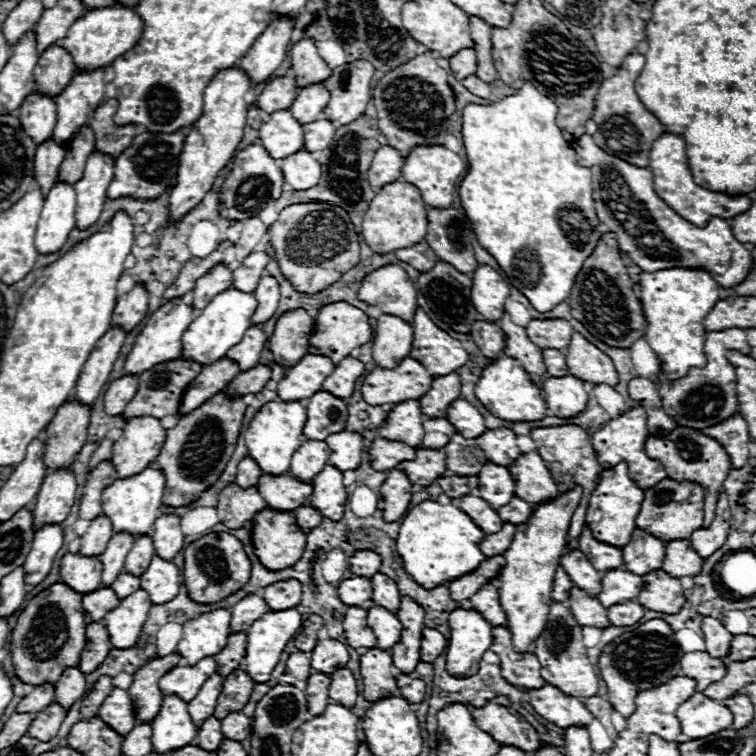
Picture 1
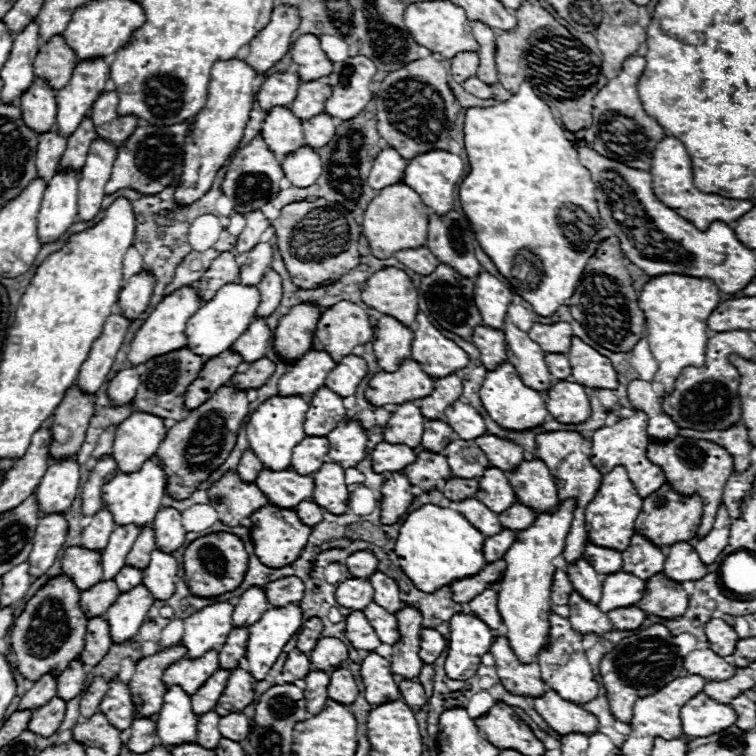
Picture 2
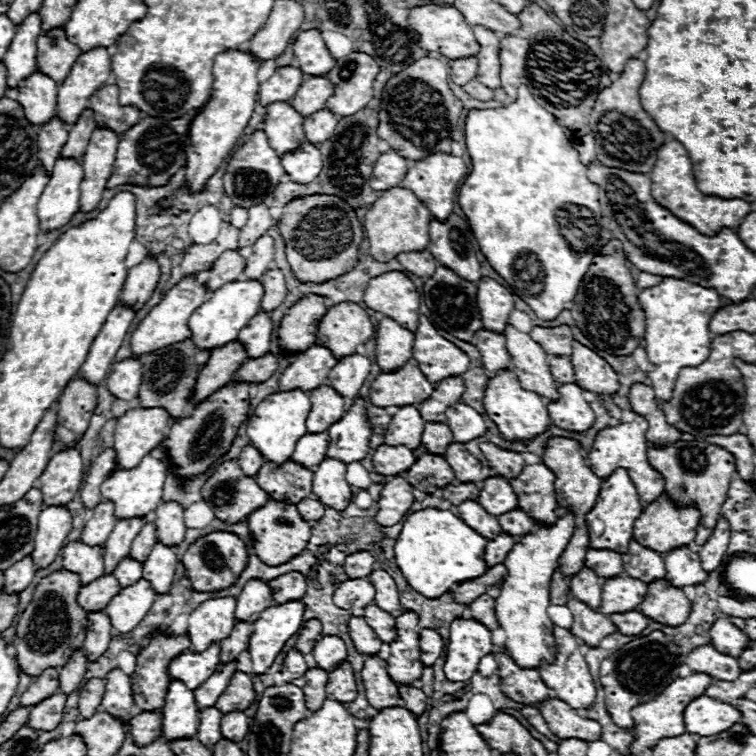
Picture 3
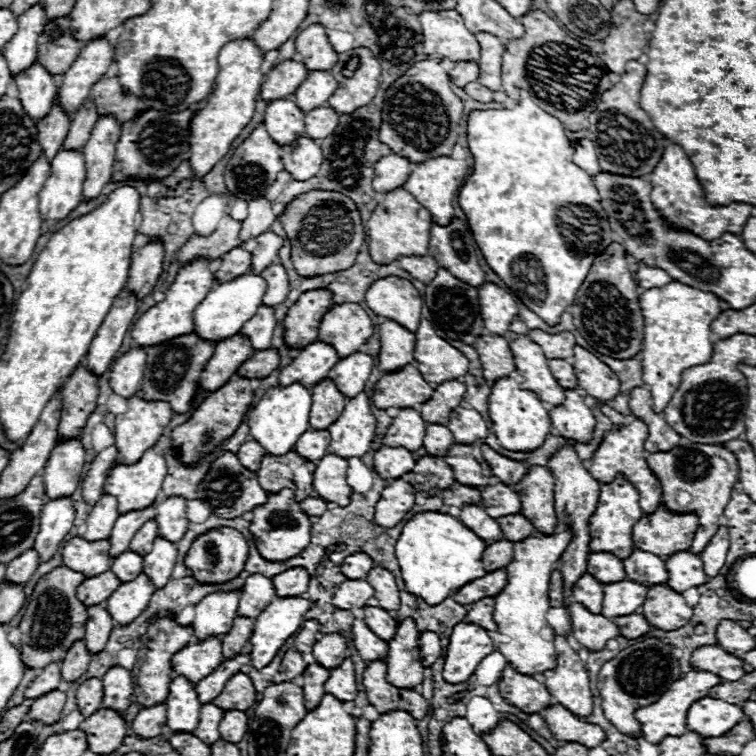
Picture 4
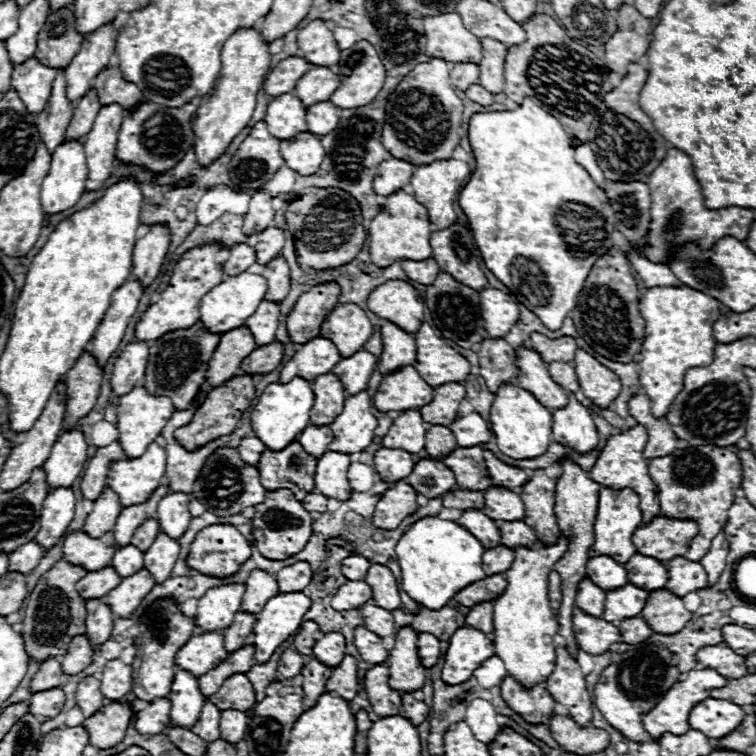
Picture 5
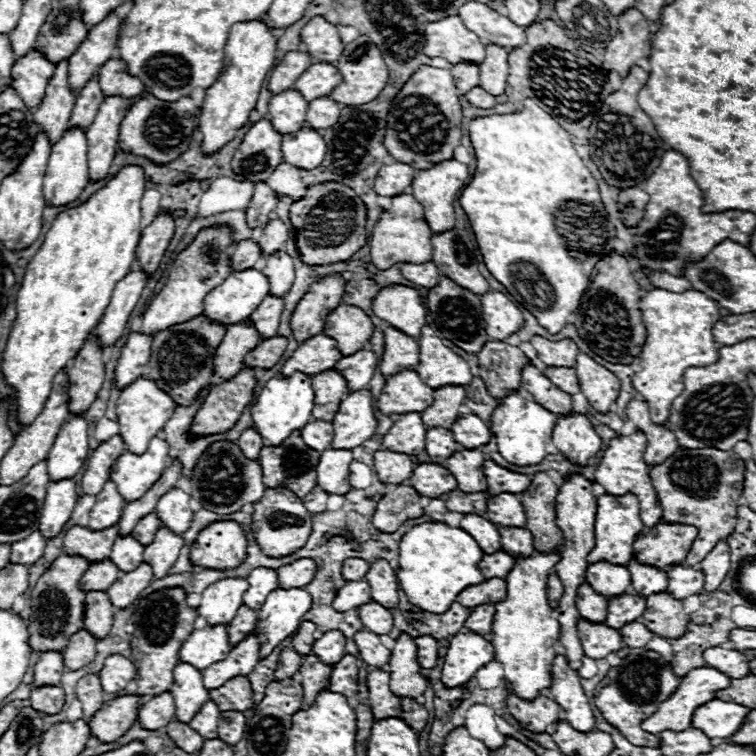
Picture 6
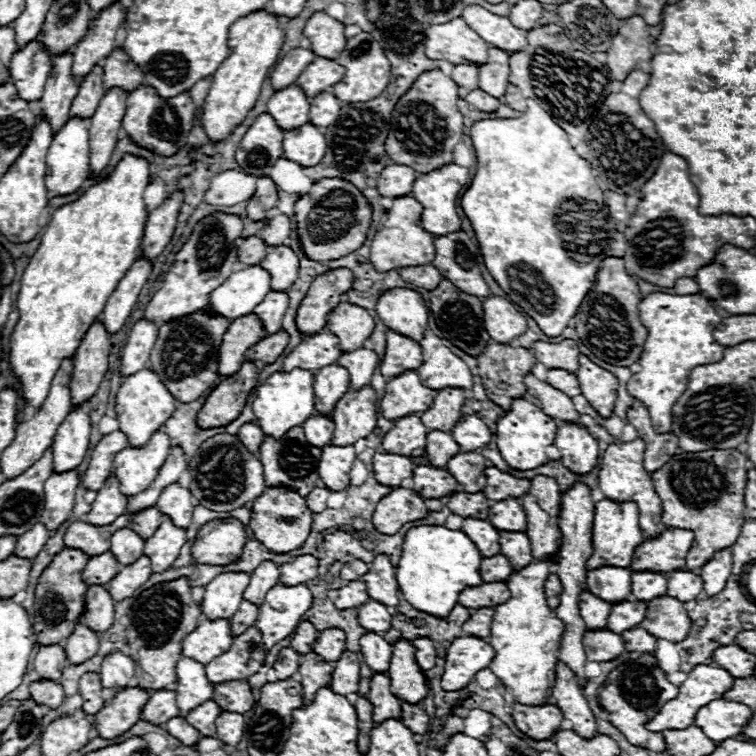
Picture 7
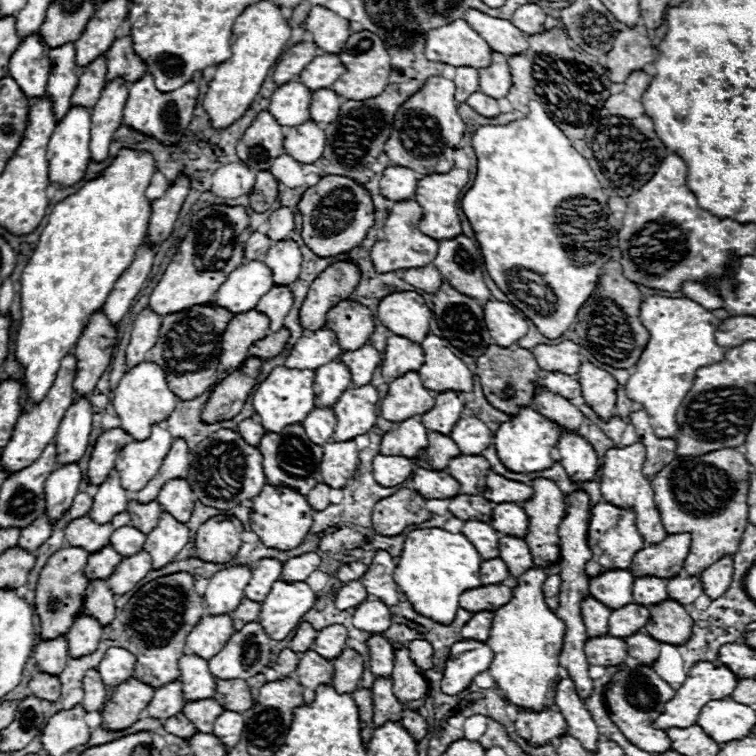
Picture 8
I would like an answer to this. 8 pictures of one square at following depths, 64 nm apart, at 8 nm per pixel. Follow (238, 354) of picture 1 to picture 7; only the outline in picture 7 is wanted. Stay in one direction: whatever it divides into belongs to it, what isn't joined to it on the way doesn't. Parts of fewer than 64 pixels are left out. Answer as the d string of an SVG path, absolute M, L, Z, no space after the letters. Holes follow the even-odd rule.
M268 292L262 304L254 308L254 314L262 320L266 334L274 334L282 328L282 316L288 308L288 294L286 292Z

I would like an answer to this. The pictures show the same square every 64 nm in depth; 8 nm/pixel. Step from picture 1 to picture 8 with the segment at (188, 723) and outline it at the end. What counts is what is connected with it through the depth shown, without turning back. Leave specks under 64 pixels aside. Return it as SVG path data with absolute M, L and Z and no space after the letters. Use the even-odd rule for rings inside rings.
M184 654L180 664L182 668L182 692L184 692L184 704L190 700L206 700L214 696L216 690L216 678L212 678L208 670L208 662L196 654Z

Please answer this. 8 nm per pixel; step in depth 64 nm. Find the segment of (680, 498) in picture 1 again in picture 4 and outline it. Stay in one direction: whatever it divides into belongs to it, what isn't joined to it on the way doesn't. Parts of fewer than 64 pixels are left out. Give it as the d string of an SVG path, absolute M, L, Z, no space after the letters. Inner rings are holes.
M662 502L652 514L646 514L634 524L634 546L666 558L674 552L688 550L698 528L696 514L670 512Z

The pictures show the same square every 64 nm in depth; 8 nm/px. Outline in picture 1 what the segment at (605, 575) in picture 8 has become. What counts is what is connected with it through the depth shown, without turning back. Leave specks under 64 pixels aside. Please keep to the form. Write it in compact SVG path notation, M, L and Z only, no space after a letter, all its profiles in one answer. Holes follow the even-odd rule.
M584 524L582 528L582 536L578 538L578 544L580 544L580 550L590 558L590 562L594 564L594 568L598 570L610 570L610 568L618 568L622 566L622 550L612 546L612 544L606 544L606 542L598 542L588 524Z

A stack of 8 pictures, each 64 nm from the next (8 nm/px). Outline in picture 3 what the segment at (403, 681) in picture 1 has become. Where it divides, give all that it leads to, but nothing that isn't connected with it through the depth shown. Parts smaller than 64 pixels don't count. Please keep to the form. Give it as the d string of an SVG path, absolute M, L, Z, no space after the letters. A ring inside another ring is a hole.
M400 684L398 688L400 688L400 698L404 700L404 706L410 708L410 712L414 712L418 716L418 714L422 714L426 710L428 698L420 688L410 686L410 684Z

